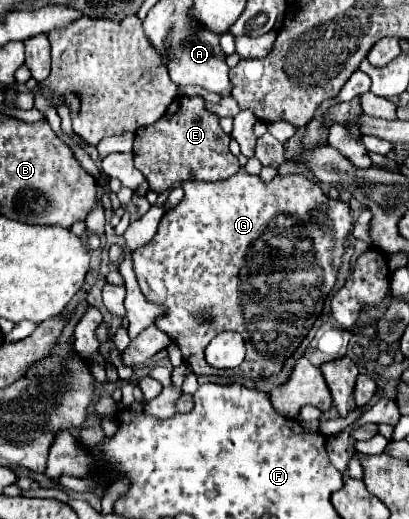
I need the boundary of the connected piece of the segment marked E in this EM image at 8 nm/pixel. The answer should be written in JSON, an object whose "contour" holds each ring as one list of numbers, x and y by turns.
{"contour":[[180,95,180,97,176,97,170,103,166,115,158,123,148,125,148,127,142,127,142,129,136,131,136,139,134,139,134,165,146,177,150,189,156,191,156,193,164,193,174,183,188,181,188,179,196,179,196,181,228,179,230,175,234,175,234,173,240,171,240,163,228,151,228,143,230,143,230,137,220,129,218,115,206,111,204,99,202,97,186,97,186,95]]}

